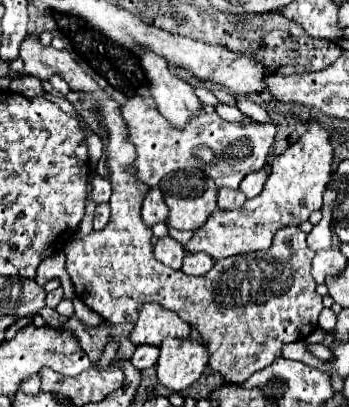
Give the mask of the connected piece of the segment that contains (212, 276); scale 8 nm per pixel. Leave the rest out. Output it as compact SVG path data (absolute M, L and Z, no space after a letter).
M29 36L21 44L21 58L25 62L25 72L39 78L39 80L49 80L53 74L61 76L71 92L77 92L81 98L79 102L87 108L95 108L101 114L101 126L107 132L107 170L109 176L107 180L111 182L113 194L109 200L111 206L111 220L103 230L91 232L85 238L73 238L65 246L65 270L75 284L77 298L81 298L91 310L95 310L107 324L123 324L131 322L135 324L137 312L143 304L147 302L157 302L167 310L177 312L185 322L189 322L203 338L205 348L209 352L209 366L217 370L225 382L243 382L247 380L253 372L265 368L271 364L277 356L281 356L281 346L287 342L297 342L303 340L309 332L317 328L317 316L323 310L321 296L315 292L315 280L311 276L311 260L315 256L313 250L307 248L305 244L305 234L297 226L287 226L281 228L269 250L265 252L249 252L249 254L239 254L239 256L229 256L223 260L217 260L215 266L203 274L203 276L187 276L181 270L167 268L165 264L157 262L153 258L153 244L151 244L151 228L141 222L141 204L145 200L145 192L149 192L147 184L141 184L141 180L135 176L135 146L129 142L127 136L127 124L121 116L119 104L97 84L87 76L81 66L71 58L67 50L55 50L53 46L43 48L39 44L37 36Z

